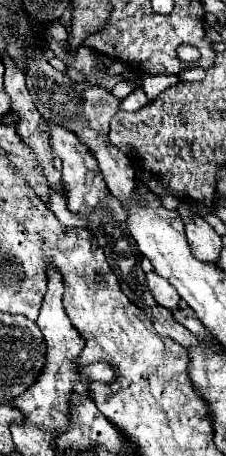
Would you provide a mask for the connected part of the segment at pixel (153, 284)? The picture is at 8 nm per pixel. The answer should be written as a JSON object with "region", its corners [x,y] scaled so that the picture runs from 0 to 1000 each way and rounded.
{"region":[[[659,594],[642,607],[650,607],[650,629],[686,651],[686,660],[704,660],[704,669],[739,678],[783,678],[801,651],[774,643],[774,629],[739,612],[704,607],[686,594]]]}

